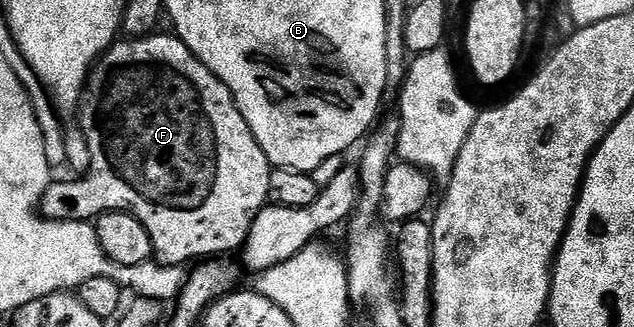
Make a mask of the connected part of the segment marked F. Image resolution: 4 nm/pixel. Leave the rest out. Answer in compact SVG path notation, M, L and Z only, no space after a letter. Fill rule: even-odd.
M159 34L122 38L114 42L113 46L97 60L87 84L88 90L84 92L83 102L79 107L79 116L81 115L79 125L89 143L91 165L83 177L73 177L77 179L71 181L50 182L41 198L39 211L46 219L56 219L58 223L83 223L96 220L98 215L103 215L106 211L125 211L128 215L134 215L147 229L153 246L153 259L167 267L180 267L192 264L194 261L205 261L210 257L228 256L225 254L235 250L236 247L237 250L244 248L245 238L249 235L255 217L261 212L261 208L269 203L271 164L263 153L259 141L255 141L255 133L251 133L243 113L239 113L233 94L229 92L227 85L223 85L223 81L219 81L219 77L215 77L215 73L211 73L211 69L207 69L207 65L203 65L203 61L199 61L199 57L195 57L195 53L191 53L191 49L187 49L187 45L182 39L177 38L176 34Z

